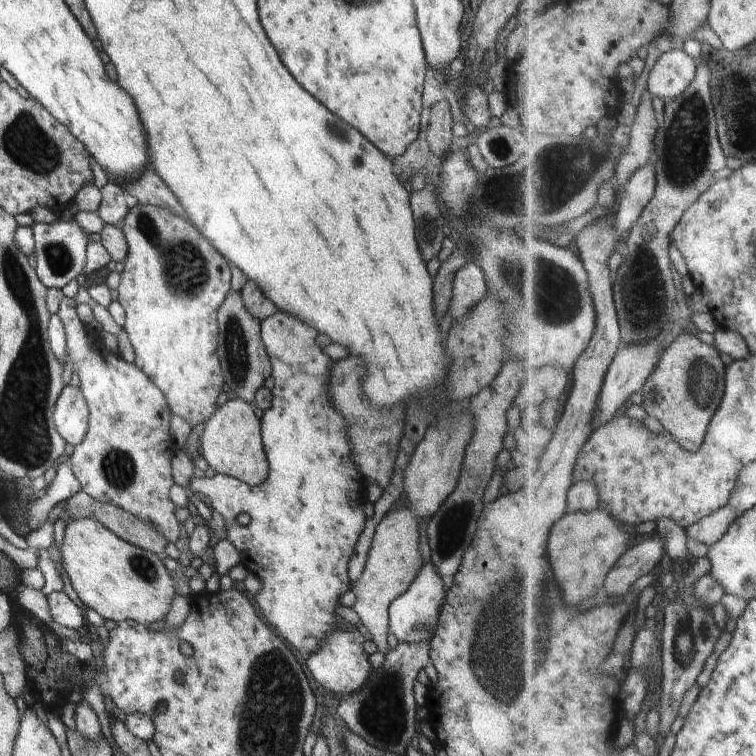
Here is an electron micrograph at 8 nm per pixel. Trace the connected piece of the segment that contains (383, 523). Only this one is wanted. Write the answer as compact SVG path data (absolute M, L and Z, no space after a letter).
M402 508L387 512L376 525L374 540L370 545L362 576L351 585L351 591L356 596L352 610L358 614L364 628L370 632L377 651L388 654L386 641L389 627L389 606L392 601L402 596L418 576L424 562L420 554L419 525L421 519L412 512L412 508Z

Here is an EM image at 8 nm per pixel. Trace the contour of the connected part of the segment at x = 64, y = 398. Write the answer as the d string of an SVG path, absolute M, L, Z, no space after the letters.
M64 385L53 414L58 434L72 446L82 444L89 427L89 410L80 388Z

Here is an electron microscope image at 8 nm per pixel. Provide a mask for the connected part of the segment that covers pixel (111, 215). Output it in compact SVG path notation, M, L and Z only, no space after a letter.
M108 181L101 188L101 202L98 205L98 216L102 218L104 225L114 226L124 222L130 212L131 201L121 186Z

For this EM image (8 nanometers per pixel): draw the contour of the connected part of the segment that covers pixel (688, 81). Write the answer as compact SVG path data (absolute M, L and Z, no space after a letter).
M685 48L668 51L653 66L647 81L648 89L654 97L669 102L680 97L693 85L698 69L698 61Z

